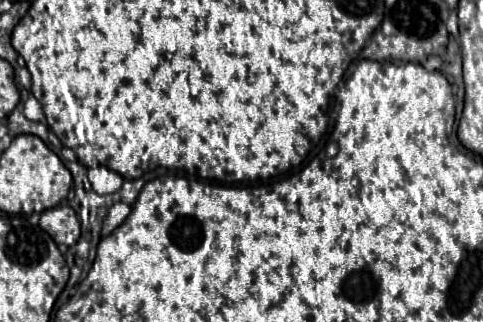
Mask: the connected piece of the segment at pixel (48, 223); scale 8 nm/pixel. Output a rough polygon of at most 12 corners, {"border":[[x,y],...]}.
{"border":[[70,205],[46,209],[40,227],[60,245],[74,245],[80,221]]}

